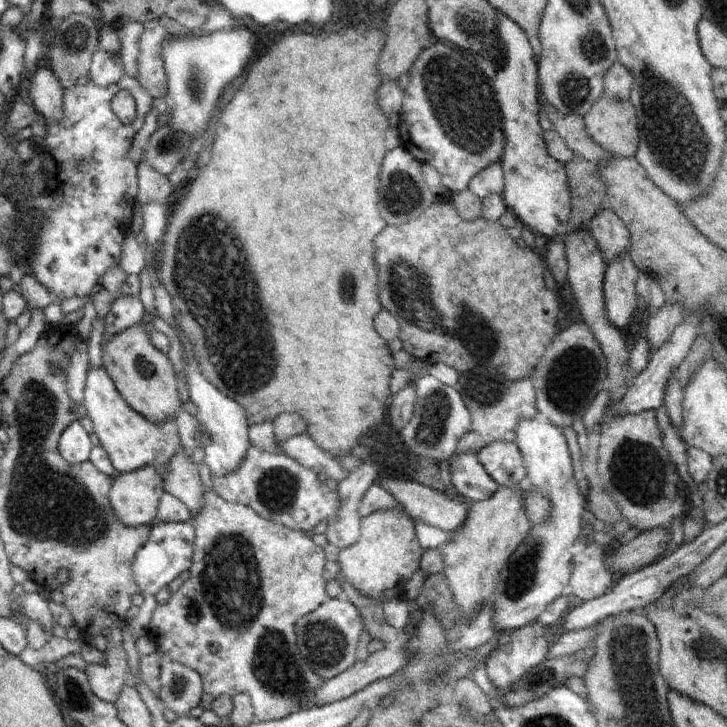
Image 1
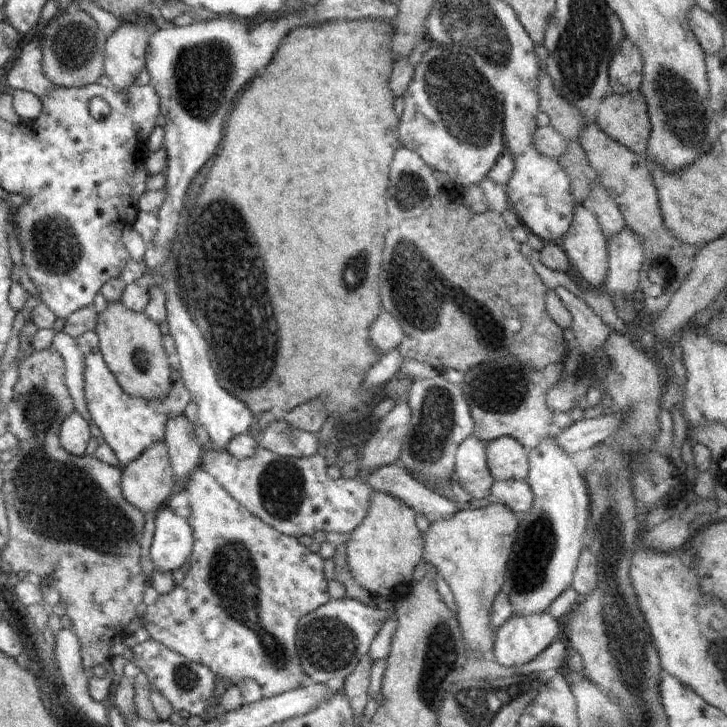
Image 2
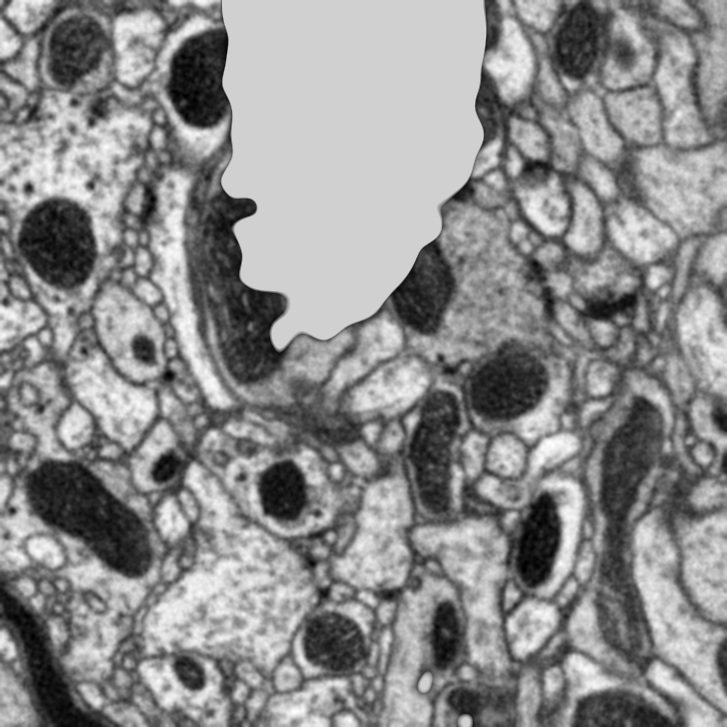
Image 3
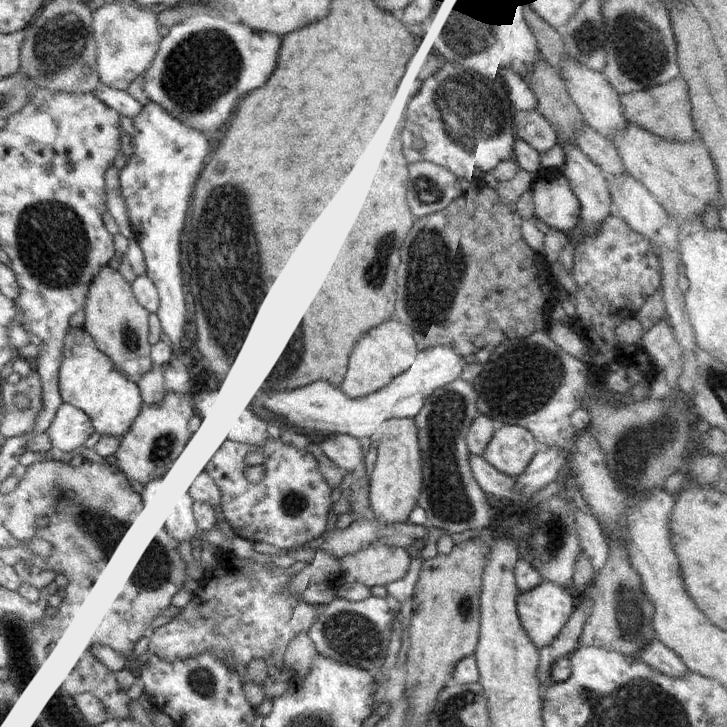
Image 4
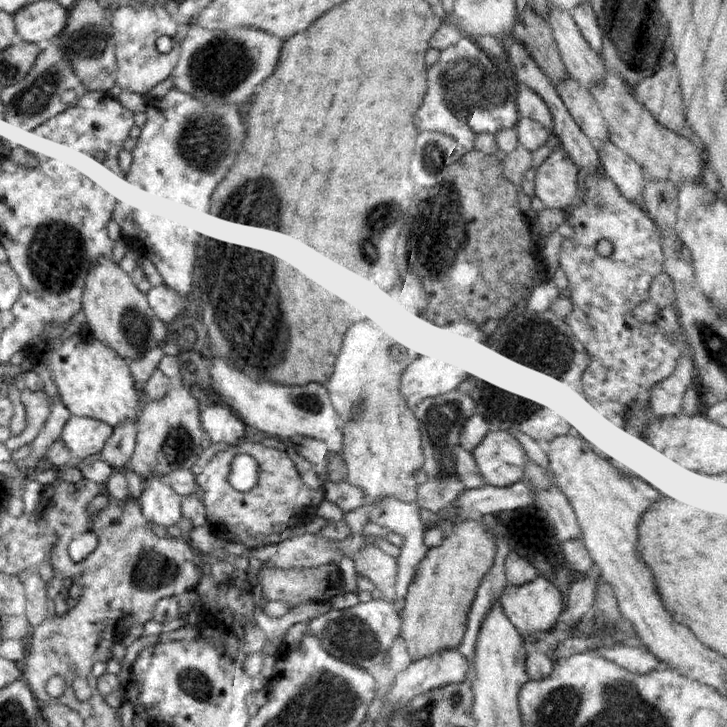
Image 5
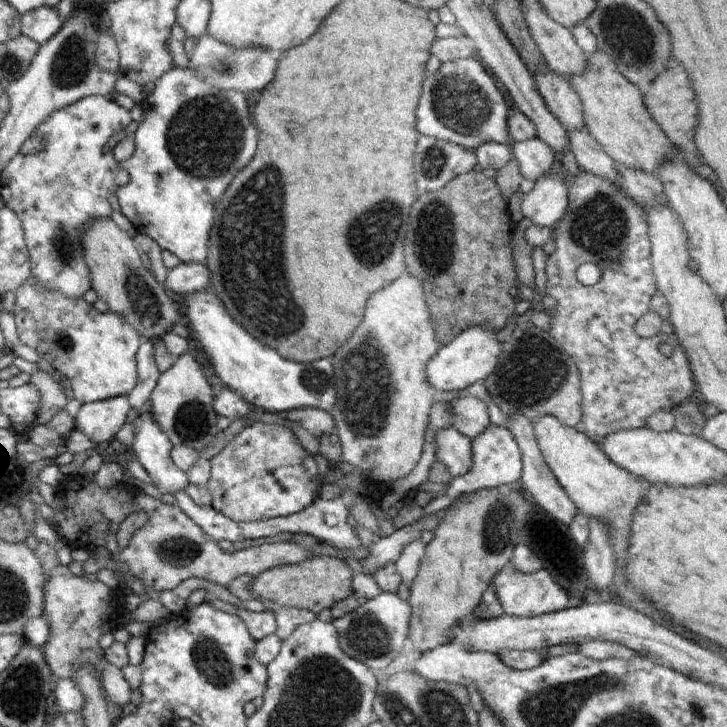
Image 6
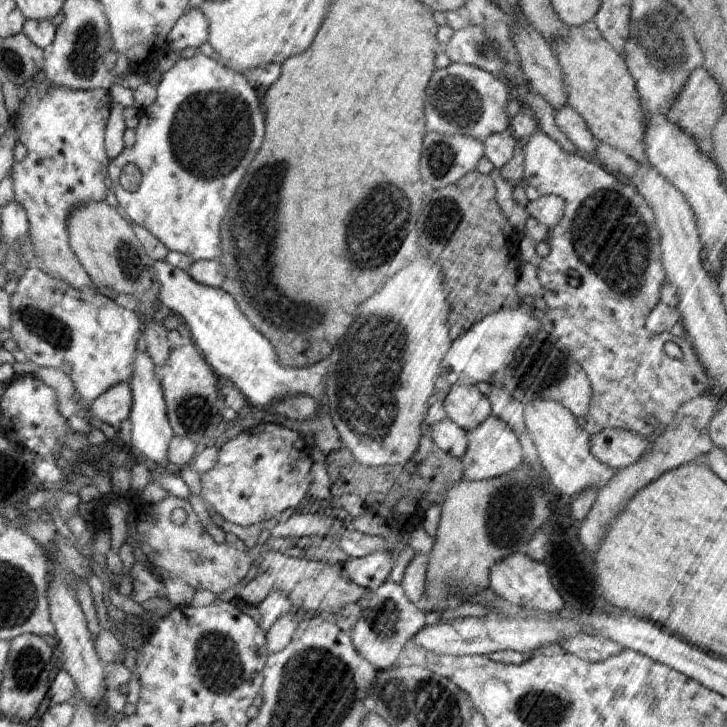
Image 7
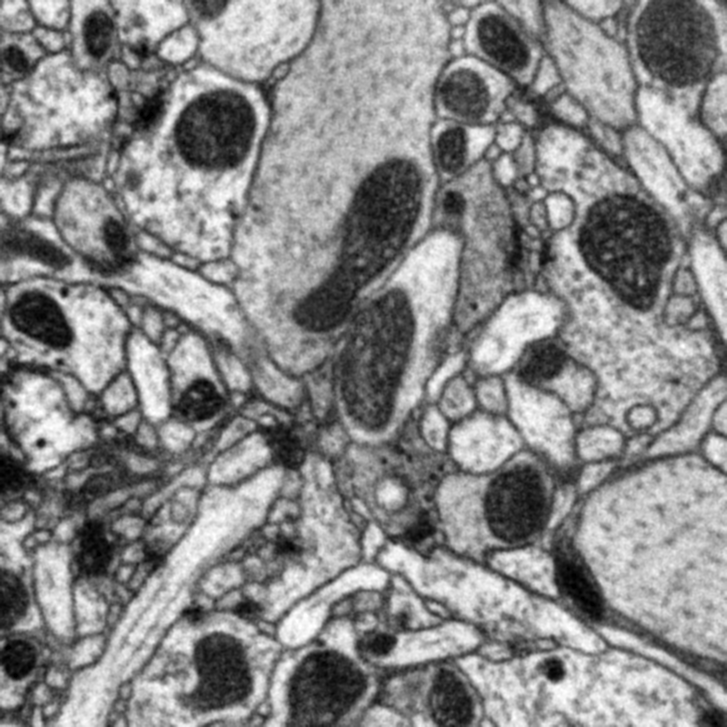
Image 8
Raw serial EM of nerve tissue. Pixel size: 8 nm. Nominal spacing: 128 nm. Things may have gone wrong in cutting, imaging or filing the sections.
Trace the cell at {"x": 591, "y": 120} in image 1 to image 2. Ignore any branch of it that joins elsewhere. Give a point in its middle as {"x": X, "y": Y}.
{"x": 626, "y": 119}

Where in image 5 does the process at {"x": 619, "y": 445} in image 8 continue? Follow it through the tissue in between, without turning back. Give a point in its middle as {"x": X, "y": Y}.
{"x": 690, "y": 444}

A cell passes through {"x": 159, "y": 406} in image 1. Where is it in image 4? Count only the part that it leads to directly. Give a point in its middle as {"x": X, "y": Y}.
{"x": 120, "y": 326}

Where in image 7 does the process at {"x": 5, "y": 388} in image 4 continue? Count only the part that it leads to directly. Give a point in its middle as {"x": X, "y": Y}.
{"x": 64, "y": 386}

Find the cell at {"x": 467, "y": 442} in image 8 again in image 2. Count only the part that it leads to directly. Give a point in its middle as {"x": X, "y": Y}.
{"x": 507, "y": 458}

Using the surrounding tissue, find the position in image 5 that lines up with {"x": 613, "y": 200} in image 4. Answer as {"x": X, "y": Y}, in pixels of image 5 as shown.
{"x": 610, "y": 187}

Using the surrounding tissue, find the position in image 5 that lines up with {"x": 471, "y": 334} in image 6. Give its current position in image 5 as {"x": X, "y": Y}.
{"x": 481, "y": 312}

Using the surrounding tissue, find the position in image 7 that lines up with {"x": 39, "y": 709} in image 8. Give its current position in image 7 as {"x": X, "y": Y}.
{"x": 50, "y": 704}

